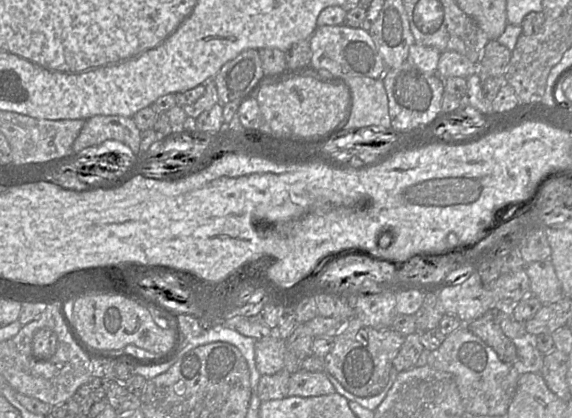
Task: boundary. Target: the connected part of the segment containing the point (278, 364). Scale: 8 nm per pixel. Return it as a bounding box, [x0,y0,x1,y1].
[256,333,285,375]

